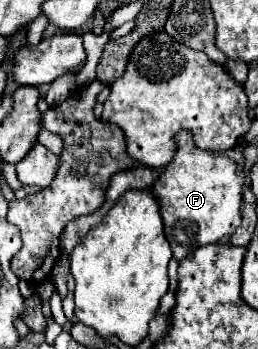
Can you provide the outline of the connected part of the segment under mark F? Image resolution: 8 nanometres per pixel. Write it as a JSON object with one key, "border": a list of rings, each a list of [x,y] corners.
{"border":[[[182,130],[174,136],[178,144],[174,160],[160,172],[158,180],[152,186],[152,196],[160,204],[160,216],[164,220],[164,234],[172,248],[176,260],[186,258],[204,244],[220,242],[228,238],[240,224],[240,206],[242,206],[242,162],[240,152],[204,152],[198,150],[192,142],[190,132]]]}

